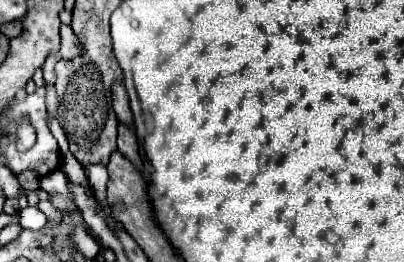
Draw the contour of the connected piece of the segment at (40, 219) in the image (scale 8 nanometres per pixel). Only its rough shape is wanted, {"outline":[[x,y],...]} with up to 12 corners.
{"outline":[[38,207],[18,211],[24,229],[40,231],[46,215]]}

